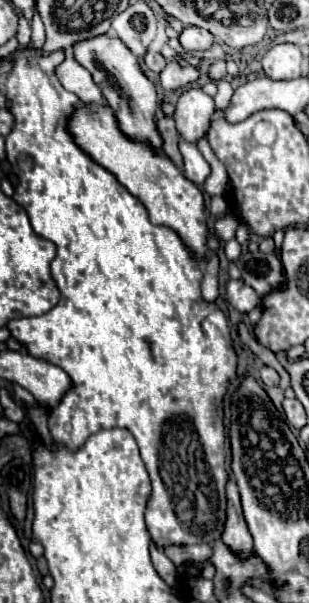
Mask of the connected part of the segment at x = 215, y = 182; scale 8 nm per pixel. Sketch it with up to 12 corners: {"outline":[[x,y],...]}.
{"outline":[[206,137],[198,151],[210,163],[212,173],[204,183],[208,195],[228,191],[228,175],[222,161],[210,149]]}

